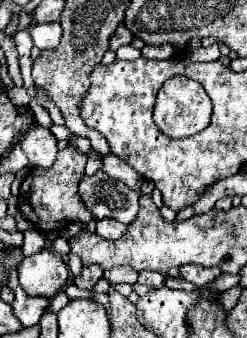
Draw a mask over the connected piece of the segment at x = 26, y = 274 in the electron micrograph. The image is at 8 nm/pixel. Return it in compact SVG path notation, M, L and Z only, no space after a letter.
M49 248L25 258L17 270L19 282L29 296L53 298L69 278L67 264Z

